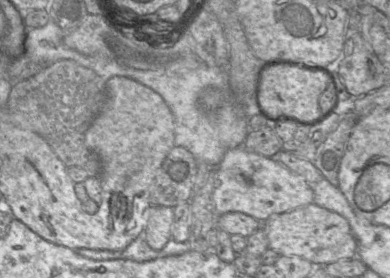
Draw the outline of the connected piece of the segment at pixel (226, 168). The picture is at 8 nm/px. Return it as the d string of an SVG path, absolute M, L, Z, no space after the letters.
M245 147L229 149L215 170L213 203L217 216L240 212L260 222L272 215L282 214L313 203L314 191L301 176L283 166L276 158L269 158Z

